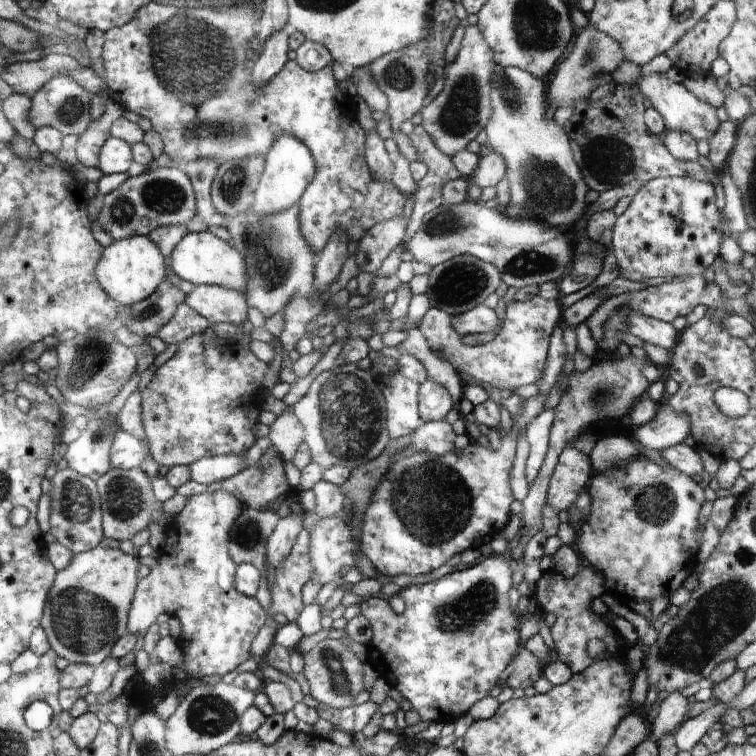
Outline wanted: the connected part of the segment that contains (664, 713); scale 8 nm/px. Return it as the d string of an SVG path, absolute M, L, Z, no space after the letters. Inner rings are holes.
M672 691L664 698L660 711L652 723L651 732L655 740L672 734L677 730L688 716L689 703L679 691Z

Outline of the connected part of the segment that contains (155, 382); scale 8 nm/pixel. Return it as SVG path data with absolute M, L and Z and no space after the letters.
M210 326L202 334L184 340L178 344L175 354L155 370L152 380L142 391L142 424L146 432L149 454L159 466L194 465L204 457L227 454L243 455L252 444L252 420L248 418L250 394L256 392L260 380L266 372L266 364L247 348L241 348L237 342L225 342Z

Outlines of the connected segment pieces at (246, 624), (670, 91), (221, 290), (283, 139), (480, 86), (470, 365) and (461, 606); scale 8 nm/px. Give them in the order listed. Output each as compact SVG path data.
M222 489L188 497L182 511L165 527L166 542L155 553L156 566L150 569L148 576L140 579L134 594L134 602L128 614L128 634L146 634L161 614L175 616L182 630L178 640L184 658L181 669L191 677L201 678L210 674L224 676L226 672L238 668L244 660L249 659L250 642L256 638L258 630L266 622L266 612L257 598L240 594L235 586L238 565L230 558L228 552L228 536L232 524L244 509L245 506L239 498Z
M648 69L642 78L638 80L637 85L645 95L648 95L653 107L660 112L666 131L688 132L696 141L708 141L712 138L712 134L719 129L721 122L718 120L716 110L708 102L704 102L704 100L700 100L700 98L696 98L691 92L688 92L682 83L676 83L666 78L664 73Z
M196 285L183 304L192 307L208 322L226 322L241 326L248 318L248 304L243 292L216 285Z
M290 134L278 136L264 159L264 172L260 178L260 190L256 190L254 208L260 210L260 214L288 210L290 206L302 200L307 186L314 180L317 170L315 159L312 158L311 151L303 142Z
M468 25L458 55L452 62L443 66L444 88L420 111L421 125L442 154L456 156L488 124L488 118L492 114L492 74L496 68L494 57L492 48L484 40L479 27Z
M537 294L531 300L509 302L502 329L496 338L484 345L466 346L460 340L462 335L456 334L452 328L451 315L432 306L422 317L422 325L419 329L431 350L436 350L440 357L450 362L459 374L470 376L478 384L490 382L496 394L504 390L516 394L521 386L538 384L543 377L547 366L546 352L550 352L548 340L550 336L554 336L552 332L555 332L554 328L560 320L557 300L542 300Z
M485 556L475 566L454 571L437 581L409 586L398 594L404 600L406 609L402 614L394 612L386 596L363 599L360 615L365 616L374 634L367 646L367 660L370 666L384 678L390 688L402 694L420 714L424 722L448 720L452 716L464 716L464 712L488 694L498 684L500 672L510 664L518 650L518 620L514 612L506 608L506 596L512 588L512 574L506 556Z

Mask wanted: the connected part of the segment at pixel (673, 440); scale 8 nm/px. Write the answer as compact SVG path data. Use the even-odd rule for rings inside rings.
M665 401L659 403L656 418L635 428L634 437L642 446L654 450L666 450L670 446L683 444L691 434L690 420L676 414Z

